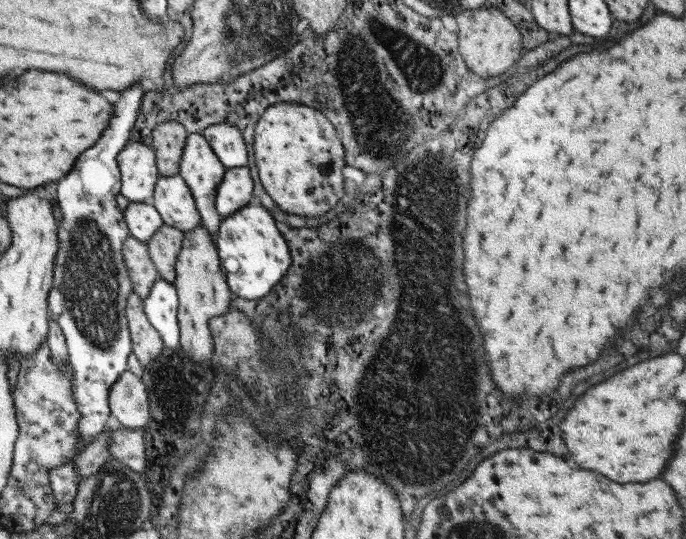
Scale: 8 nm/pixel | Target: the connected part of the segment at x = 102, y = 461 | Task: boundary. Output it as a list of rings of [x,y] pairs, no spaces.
[[[102,431],[82,450],[77,462],[74,462],[80,480],[97,473],[100,468],[109,462],[110,449],[108,449],[108,442],[110,442],[108,433]]]

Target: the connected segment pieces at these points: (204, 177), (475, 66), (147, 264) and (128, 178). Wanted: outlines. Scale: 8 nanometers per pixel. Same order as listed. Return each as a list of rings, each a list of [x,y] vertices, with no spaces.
[[[189,133],[186,138],[186,146],[184,146],[182,152],[179,175],[186,181],[192,191],[204,229],[210,234],[212,240],[215,240],[215,235],[218,234],[220,224],[224,219],[216,211],[215,198],[218,185],[222,182],[227,168],[220,162],[220,159],[214,153],[214,149],[212,149],[206,138],[202,136],[202,133]]]
[[[488,5],[476,10],[464,10],[455,16],[458,23],[458,48],[466,66],[482,76],[482,78],[494,78],[508,68],[512,68],[520,60],[520,51],[523,48],[522,36],[516,25],[504,16],[498,8]]]
[[[132,236],[128,237],[123,243],[124,263],[132,280],[134,292],[144,299],[159,280],[159,272],[148,253],[147,244]]]
[[[149,143],[127,144],[117,156],[121,172],[121,194],[132,202],[149,202],[161,176],[154,149]]]

